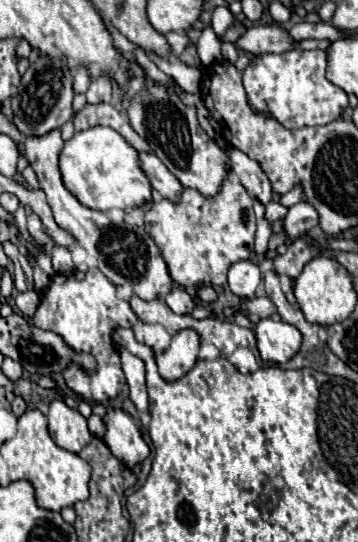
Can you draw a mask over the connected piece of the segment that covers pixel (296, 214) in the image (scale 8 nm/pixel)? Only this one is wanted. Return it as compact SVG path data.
M301 200L299 204L291 206L289 212L287 212L287 216L285 216L285 232L287 232L289 240L299 238L301 234L309 232L317 224L319 224L317 210L307 200Z

